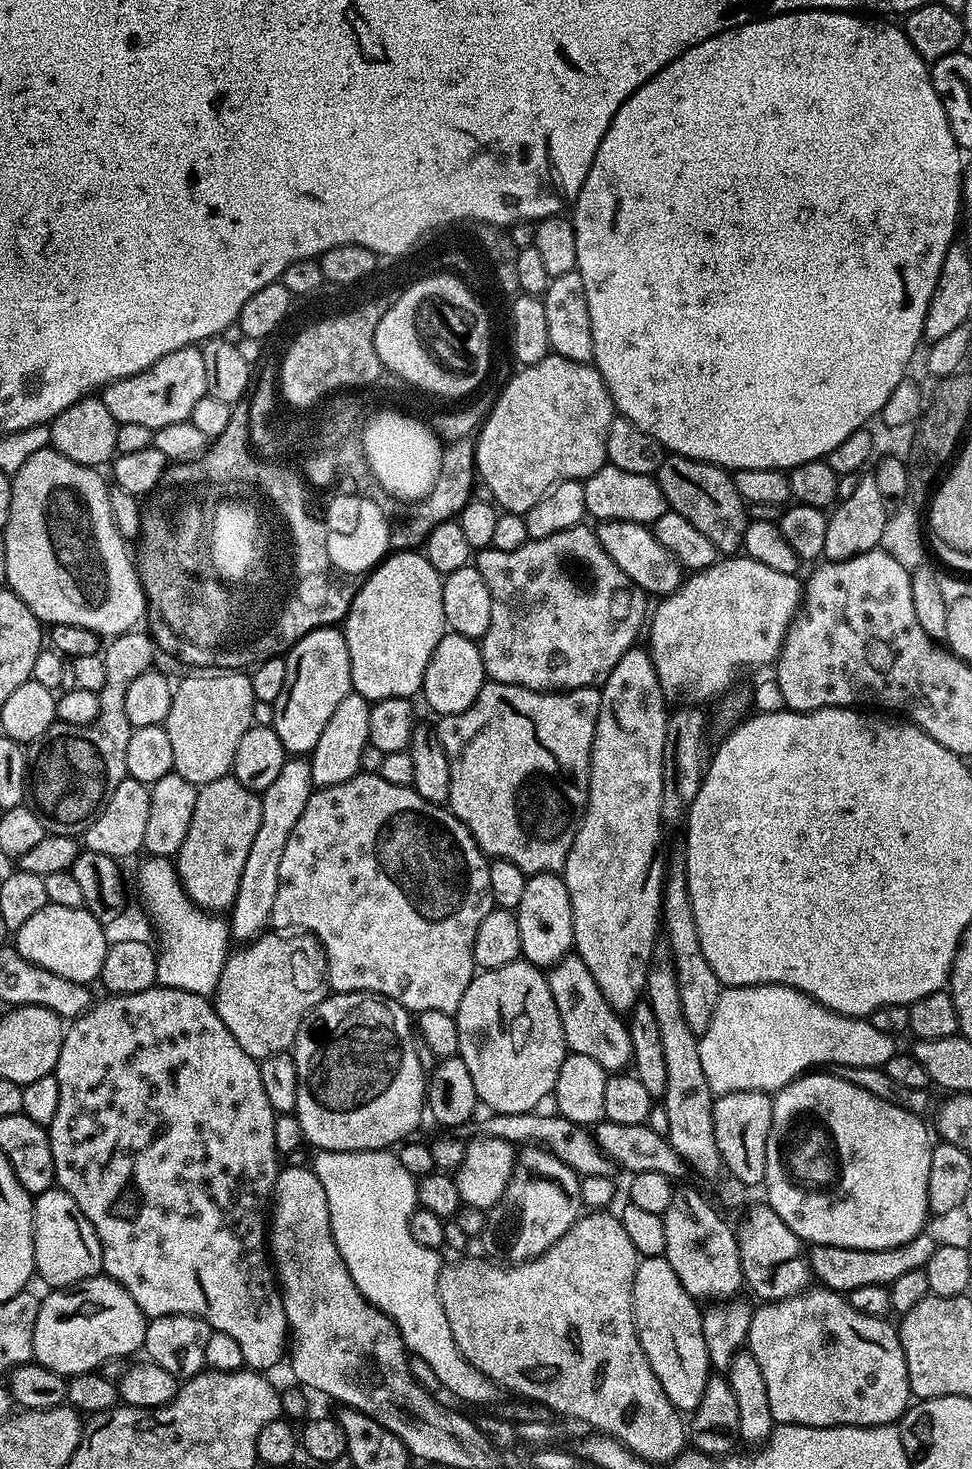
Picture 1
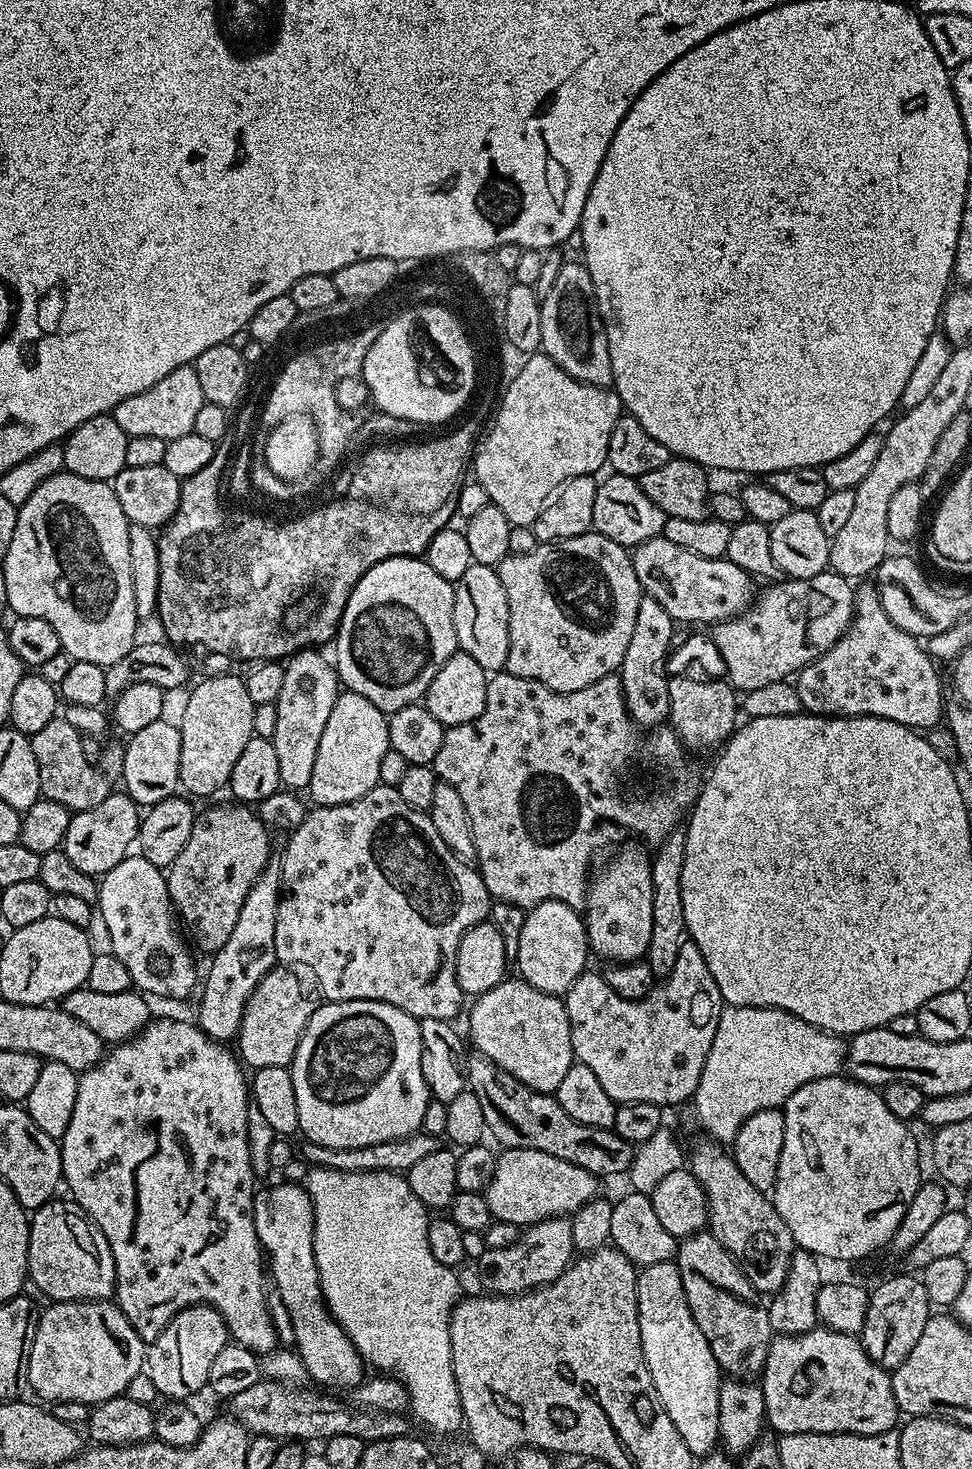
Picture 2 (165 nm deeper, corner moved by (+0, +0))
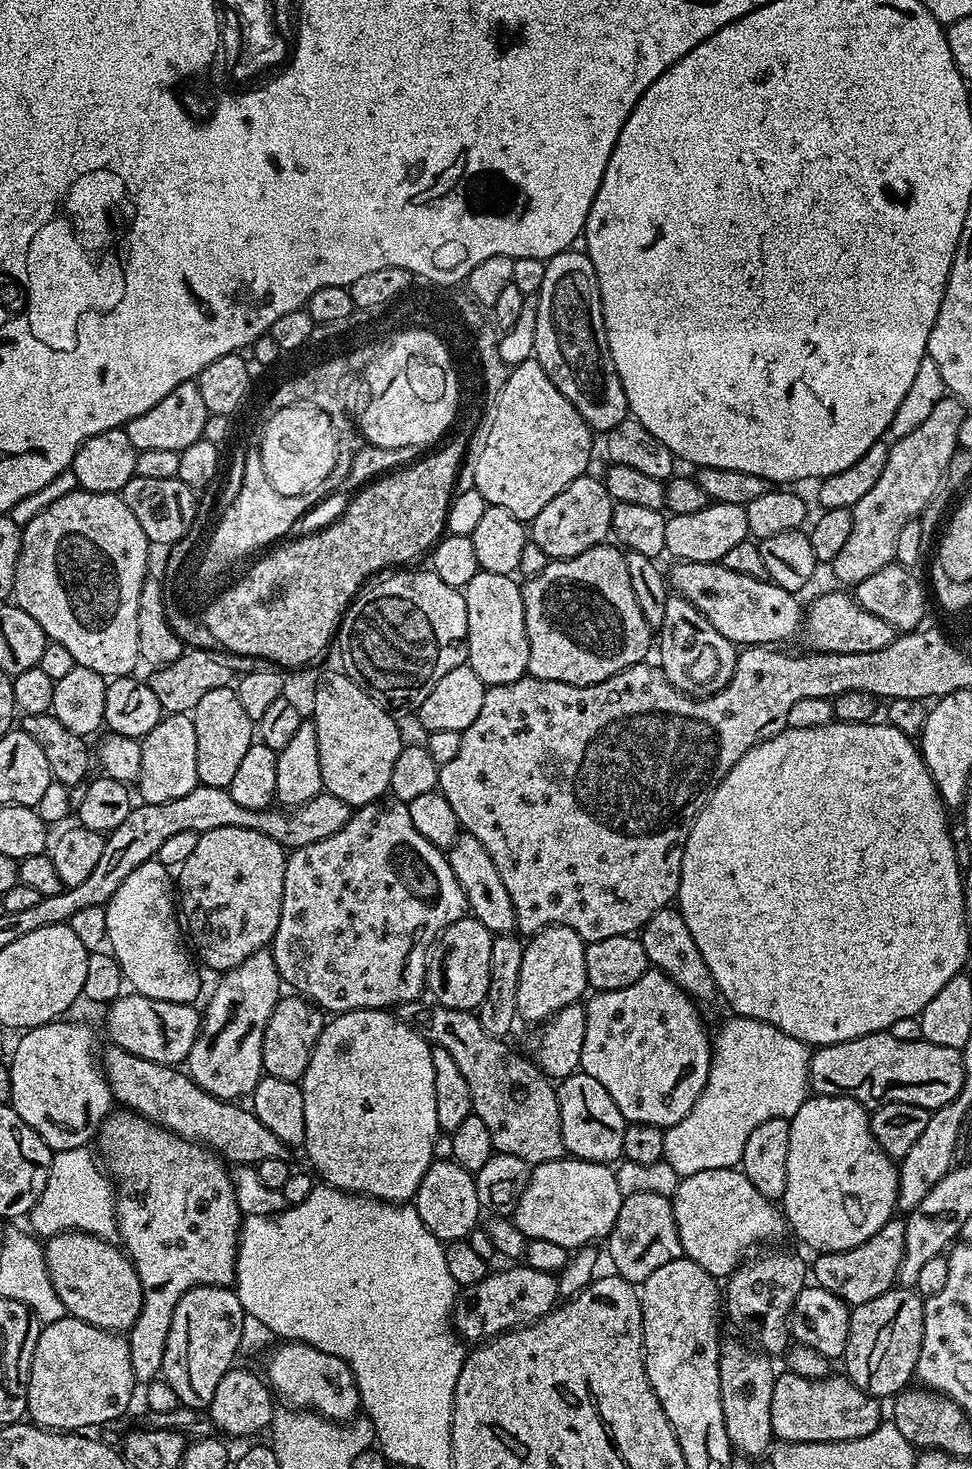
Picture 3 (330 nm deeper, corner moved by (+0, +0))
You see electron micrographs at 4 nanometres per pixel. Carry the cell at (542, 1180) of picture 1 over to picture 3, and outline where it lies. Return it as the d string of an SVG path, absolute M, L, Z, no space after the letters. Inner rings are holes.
M527 1266L504 1267L508 1268L502 1269L501 1272L489 1271L488 1276L482 1278L482 1282L457 1291L452 1307L452 1326L465 1341L487 1342L502 1332L511 1332L513 1328L532 1324L557 1307L561 1297L553 1273Z

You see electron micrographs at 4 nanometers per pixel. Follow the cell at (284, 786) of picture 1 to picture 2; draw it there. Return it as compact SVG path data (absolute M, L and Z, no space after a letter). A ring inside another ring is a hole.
M272 858L269 859L268 865L264 867L262 874L254 882L254 886L250 886L250 894L246 896L246 902L242 904L242 911L238 914L238 922L234 925L234 930L230 933L230 939L226 942L226 946L222 946L222 950L218 950L211 957L212 965L208 968L208 977L205 980L203 977L202 980L204 993L200 996L200 1017L198 1017L200 1029L211 1040L232 1042L239 1037L246 1002L254 994L258 982L262 982L265 974L277 967L278 961L274 950L274 922L278 918L278 902L281 891L280 862L279 859Z

